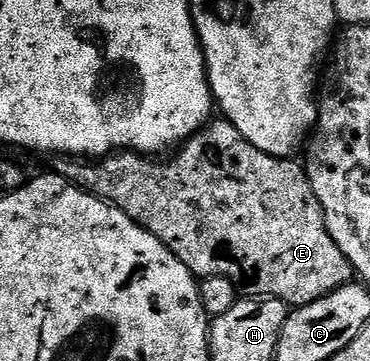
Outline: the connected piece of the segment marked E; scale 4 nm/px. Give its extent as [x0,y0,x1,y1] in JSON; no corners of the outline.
[53,119,353,307]

